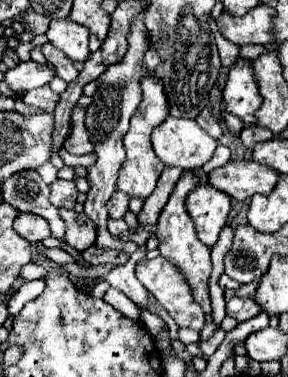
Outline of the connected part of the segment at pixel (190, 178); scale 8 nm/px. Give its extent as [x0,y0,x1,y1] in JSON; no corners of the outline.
[156,172,218,340]

